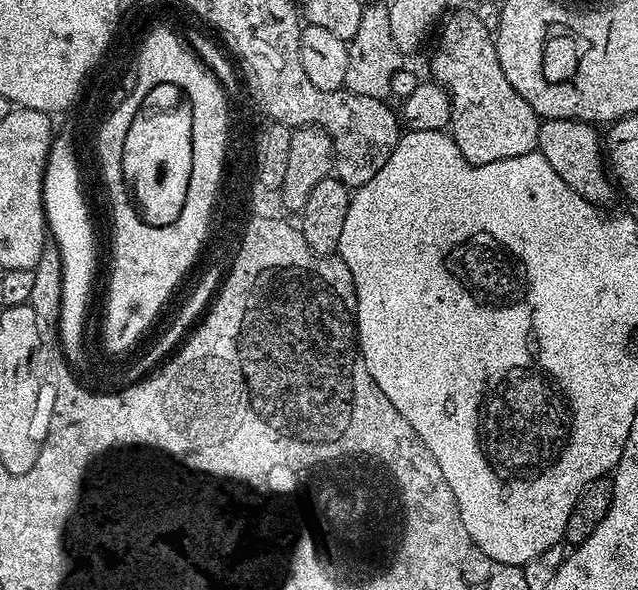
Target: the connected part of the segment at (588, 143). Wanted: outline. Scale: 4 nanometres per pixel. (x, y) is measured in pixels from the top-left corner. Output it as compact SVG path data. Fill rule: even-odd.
M548 118L540 121L537 150L545 156L545 160L549 160L553 172L557 172L557 176L561 176L561 180L565 180L573 192L577 192L577 196L596 204L604 204L611 198L613 182L605 165L604 139L595 130L598 129L590 122Z

